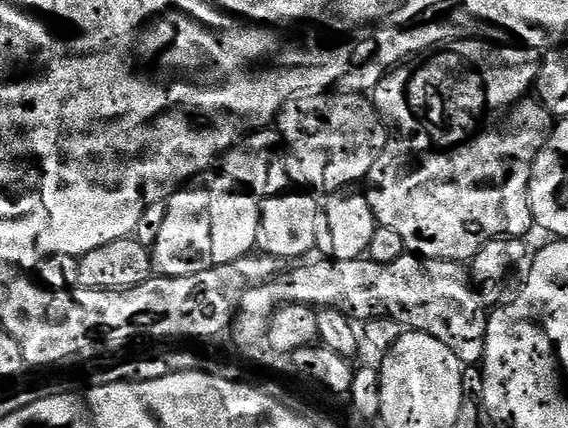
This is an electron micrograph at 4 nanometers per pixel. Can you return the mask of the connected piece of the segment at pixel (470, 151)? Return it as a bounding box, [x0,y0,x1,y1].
[366,37,550,264]

